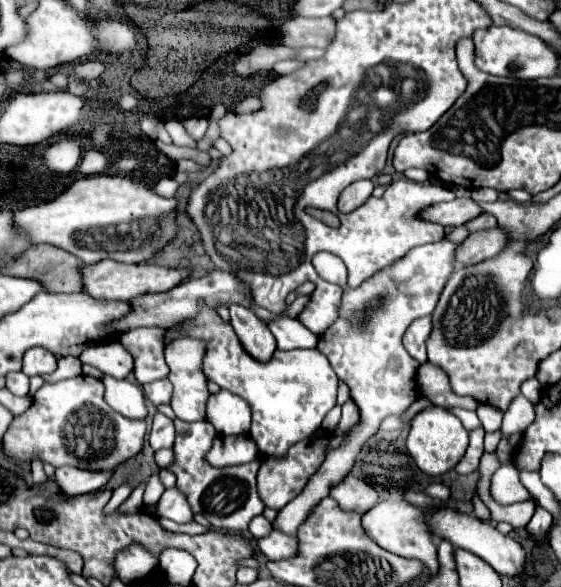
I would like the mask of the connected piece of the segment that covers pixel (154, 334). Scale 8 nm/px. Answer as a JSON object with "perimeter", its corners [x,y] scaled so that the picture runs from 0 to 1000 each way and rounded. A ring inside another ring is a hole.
{"perimeter":[[[250,557],[232,562],[214,572],[214,586],[235,605],[246,654],[257,658],[299,641],[301,627],[292,617],[292,560]]]}

